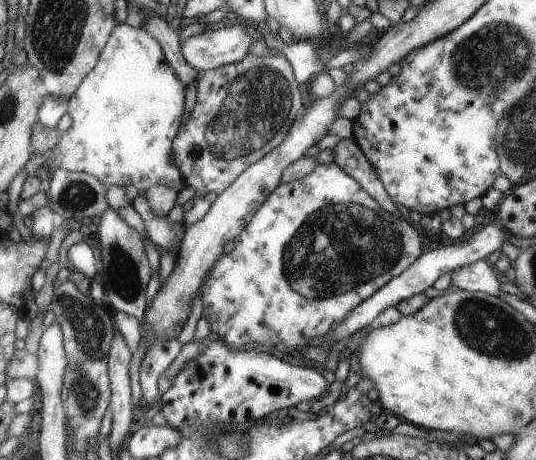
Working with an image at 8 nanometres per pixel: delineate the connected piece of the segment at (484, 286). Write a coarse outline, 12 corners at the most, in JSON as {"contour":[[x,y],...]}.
{"contour":[[476,260],[450,273],[451,289],[502,293],[496,271]]}

